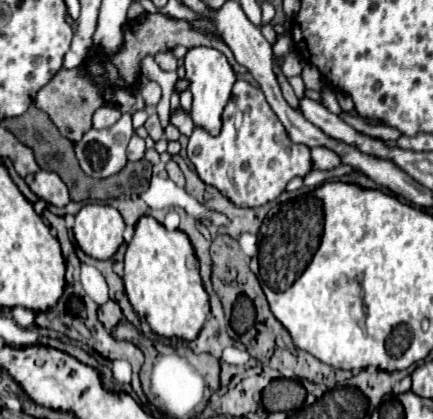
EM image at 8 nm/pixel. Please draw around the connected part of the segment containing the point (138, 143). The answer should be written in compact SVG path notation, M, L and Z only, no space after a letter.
M132 136L130 144L128 144L128 160L130 162L138 162L144 158L144 152L146 152L146 146L144 146L144 140L140 136Z

